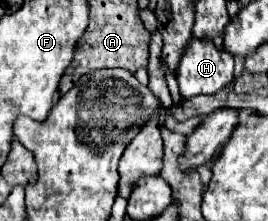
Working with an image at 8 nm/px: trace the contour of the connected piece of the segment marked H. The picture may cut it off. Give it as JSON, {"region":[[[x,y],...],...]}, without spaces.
{"region":[[[192,38],[186,48],[180,68],[178,84],[182,98],[192,98],[200,94],[216,94],[234,78],[234,66],[230,64],[230,54],[214,48],[210,40]]]}

